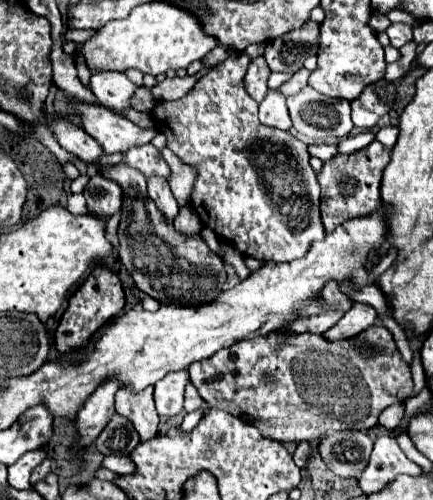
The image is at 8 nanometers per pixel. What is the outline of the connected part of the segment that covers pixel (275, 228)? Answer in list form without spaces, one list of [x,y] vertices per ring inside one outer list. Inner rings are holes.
[[[232,51],[226,61],[198,79],[182,99],[156,101],[150,115],[156,129],[166,135],[166,147],[172,149],[182,163],[196,169],[190,205],[202,225],[212,229],[224,243],[234,245],[244,257],[292,261],[304,257],[312,241],[326,237],[320,217],[320,185],[310,167],[308,145],[288,131],[270,129],[258,121],[258,103],[246,93],[244,85],[248,63],[250,57],[244,51]]]

